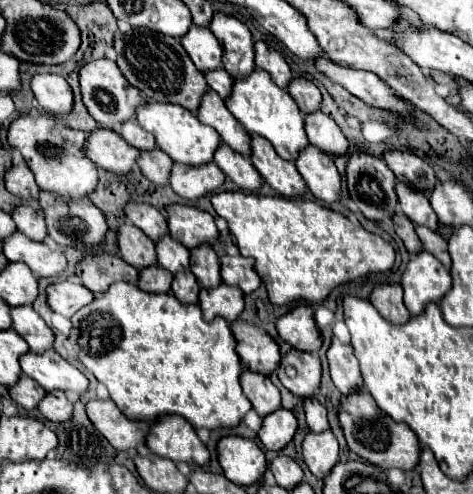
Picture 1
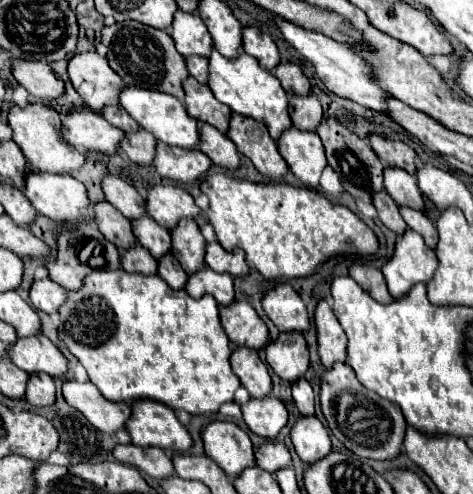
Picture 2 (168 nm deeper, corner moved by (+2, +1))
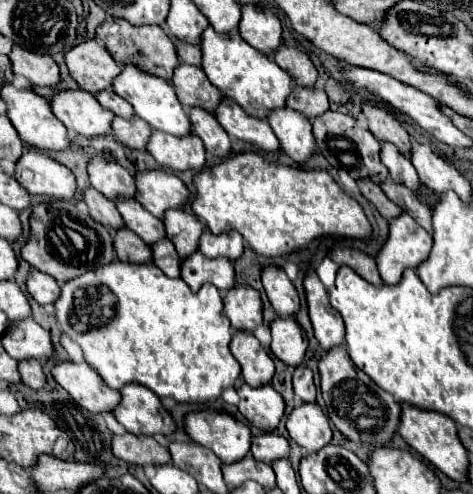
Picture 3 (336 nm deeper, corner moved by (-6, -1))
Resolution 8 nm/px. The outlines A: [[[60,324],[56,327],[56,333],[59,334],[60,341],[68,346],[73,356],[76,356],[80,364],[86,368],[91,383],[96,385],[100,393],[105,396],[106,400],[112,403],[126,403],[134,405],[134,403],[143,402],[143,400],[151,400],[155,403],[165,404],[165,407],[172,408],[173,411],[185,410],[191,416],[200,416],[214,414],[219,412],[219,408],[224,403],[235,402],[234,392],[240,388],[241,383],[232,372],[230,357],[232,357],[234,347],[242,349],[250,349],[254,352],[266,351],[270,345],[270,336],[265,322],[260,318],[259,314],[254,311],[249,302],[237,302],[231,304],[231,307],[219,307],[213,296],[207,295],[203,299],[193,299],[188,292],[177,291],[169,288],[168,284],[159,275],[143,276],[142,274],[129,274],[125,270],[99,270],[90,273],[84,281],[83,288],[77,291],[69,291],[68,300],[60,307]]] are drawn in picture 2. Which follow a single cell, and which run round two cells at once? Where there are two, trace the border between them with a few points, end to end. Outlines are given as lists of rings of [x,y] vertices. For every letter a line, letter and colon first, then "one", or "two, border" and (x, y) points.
A: two, border (219, 307), (219, 322), (225, 335), (234, 346)

